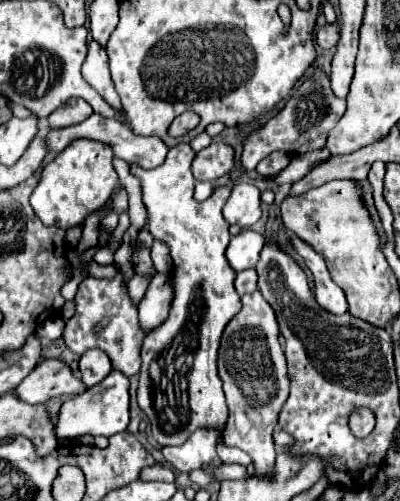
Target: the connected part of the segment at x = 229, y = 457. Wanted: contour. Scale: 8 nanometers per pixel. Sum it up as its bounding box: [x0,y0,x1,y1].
[218,444,252,466]

